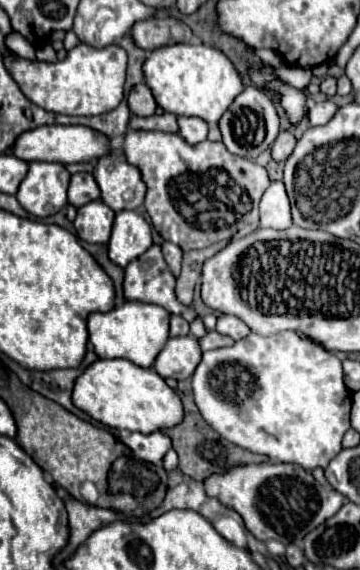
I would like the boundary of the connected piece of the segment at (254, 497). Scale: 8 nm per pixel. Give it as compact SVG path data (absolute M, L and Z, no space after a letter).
M275 460L237 464L225 472L213 472L203 480L203 488L209 498L217 498L223 506L235 510L257 540L273 538L283 544L301 544L311 528L323 524L323 520L331 518L343 506L343 496L319 484L311 472L297 464Z

